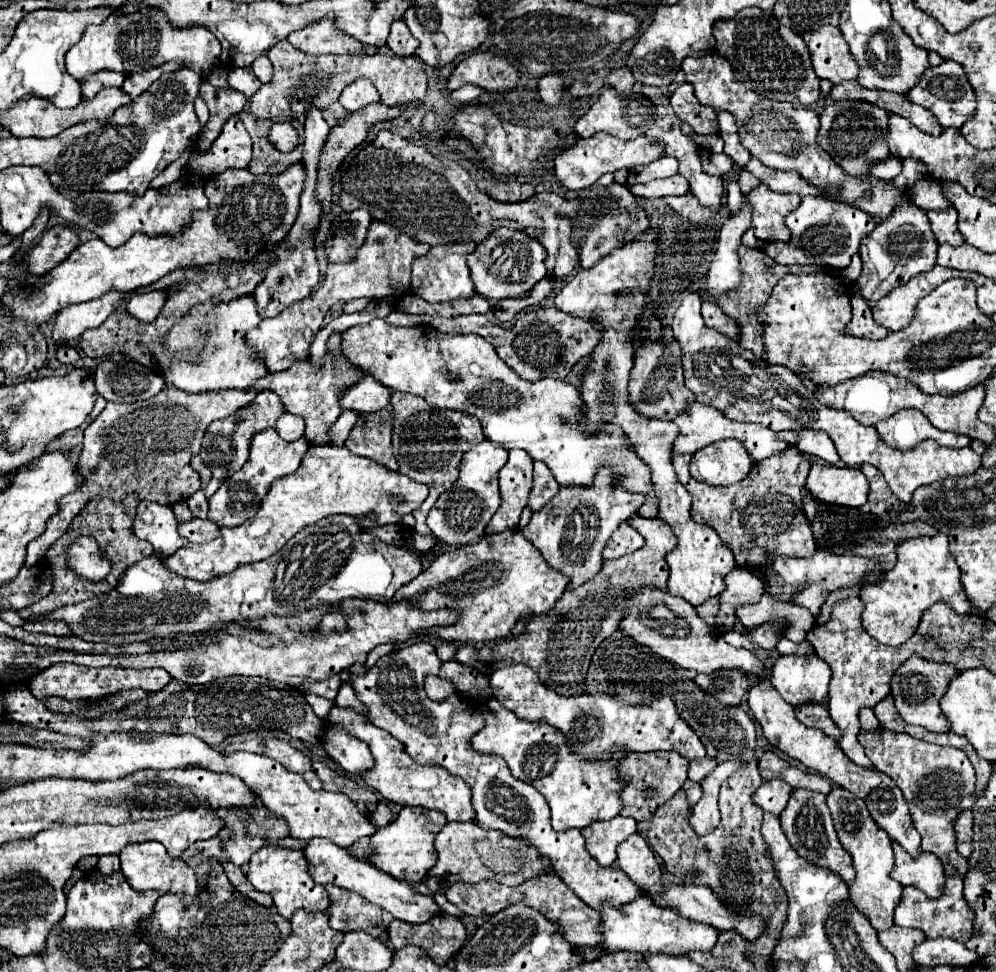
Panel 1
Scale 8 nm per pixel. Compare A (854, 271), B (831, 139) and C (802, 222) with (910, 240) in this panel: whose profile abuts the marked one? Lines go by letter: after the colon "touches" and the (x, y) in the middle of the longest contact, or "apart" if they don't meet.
A: touches (862, 266)
B: apart
C: touches (865, 236)

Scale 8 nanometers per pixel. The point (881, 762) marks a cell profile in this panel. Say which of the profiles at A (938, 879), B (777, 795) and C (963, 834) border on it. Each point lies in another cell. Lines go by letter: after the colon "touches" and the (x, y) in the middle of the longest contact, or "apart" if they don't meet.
A: touches (936, 856)
B: apart
C: touches (955, 834)

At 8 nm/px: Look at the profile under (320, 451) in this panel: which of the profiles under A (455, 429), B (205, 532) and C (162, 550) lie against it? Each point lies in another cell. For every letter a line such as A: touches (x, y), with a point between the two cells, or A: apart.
A: touches (418, 482)
B: touches (208, 541)
C: touches (176, 550)

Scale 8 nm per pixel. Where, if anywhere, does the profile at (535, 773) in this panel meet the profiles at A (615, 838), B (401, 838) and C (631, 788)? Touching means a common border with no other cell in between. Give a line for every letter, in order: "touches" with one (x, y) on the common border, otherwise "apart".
A: touches (599, 820)
B: apart
C: touches (621, 785)

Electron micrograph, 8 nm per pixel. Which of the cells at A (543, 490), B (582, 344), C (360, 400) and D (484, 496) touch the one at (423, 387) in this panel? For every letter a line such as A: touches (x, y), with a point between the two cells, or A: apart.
A: touches (549, 469)
B: touches (496, 354)
C: touches (377, 380)
D: touches (496, 444)

